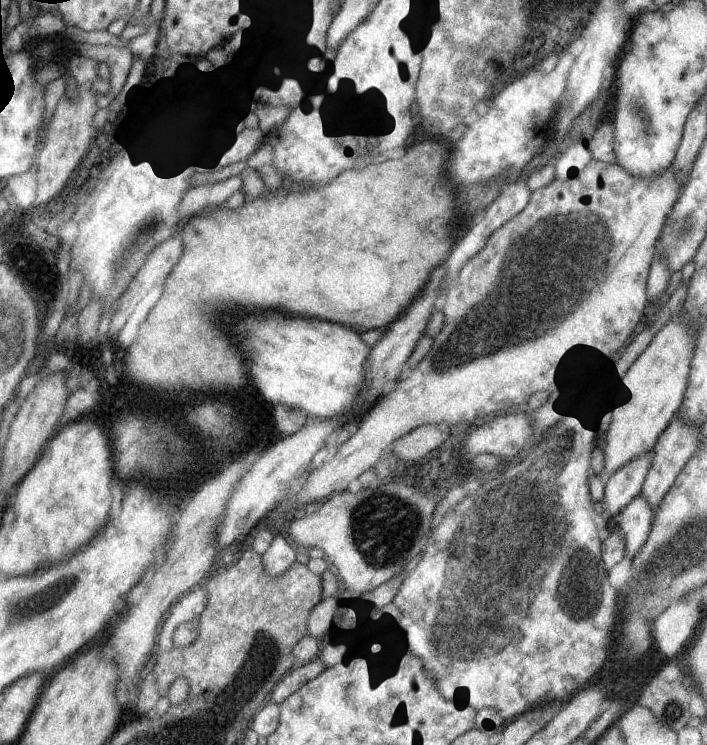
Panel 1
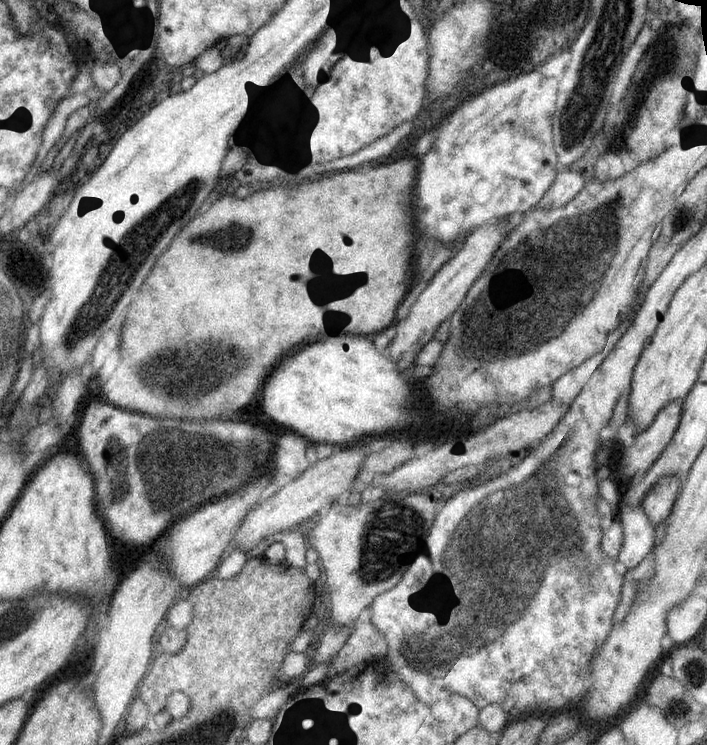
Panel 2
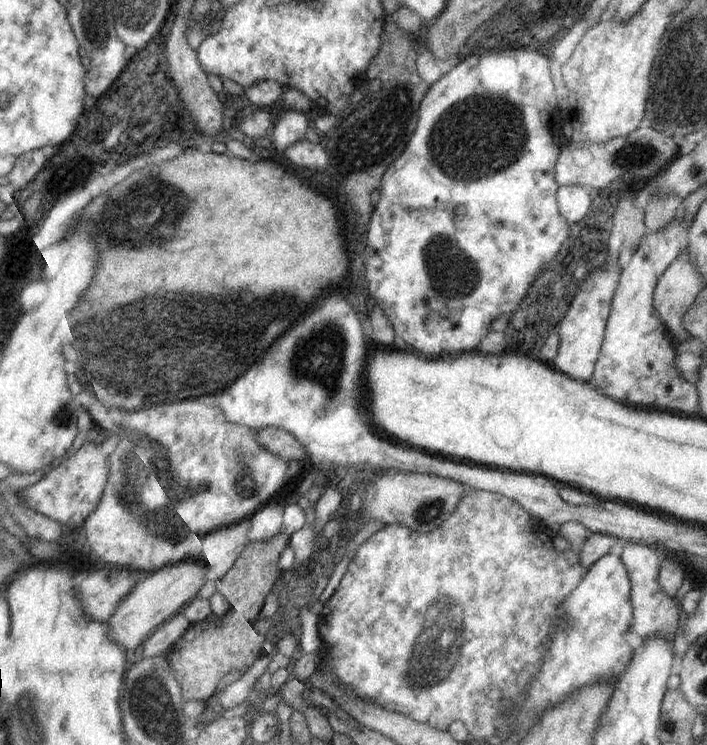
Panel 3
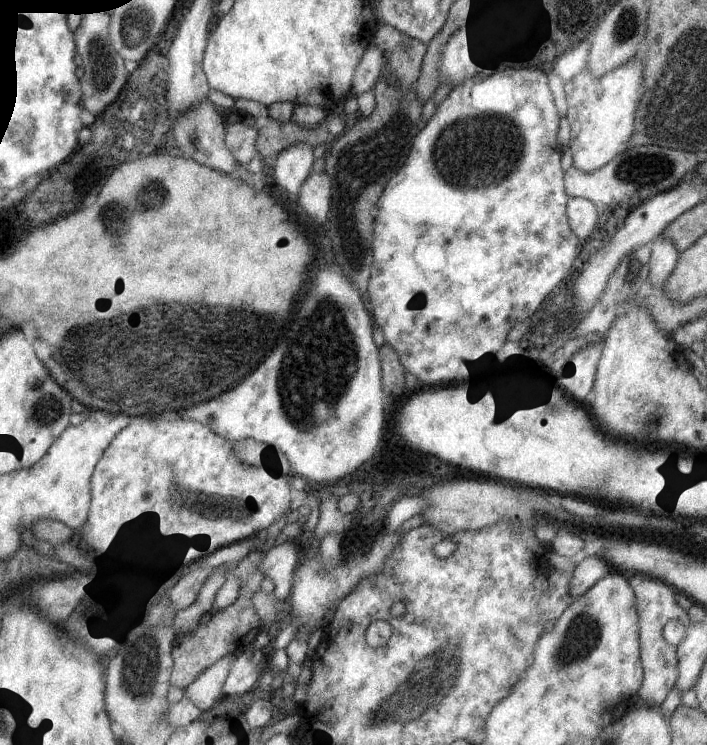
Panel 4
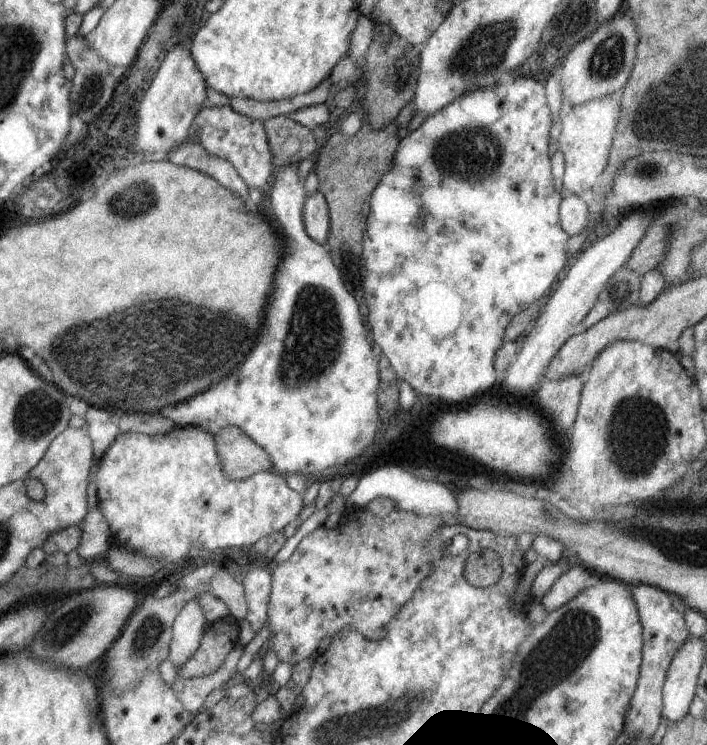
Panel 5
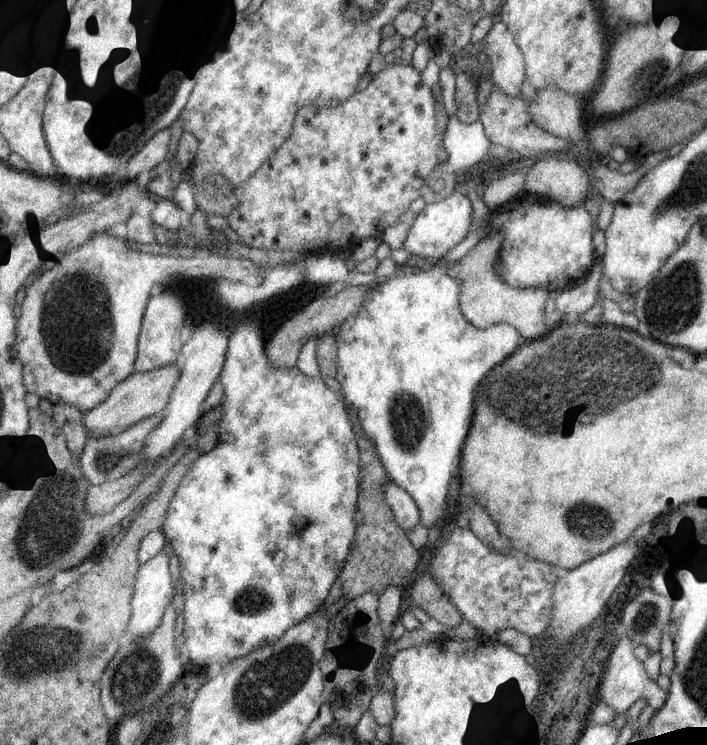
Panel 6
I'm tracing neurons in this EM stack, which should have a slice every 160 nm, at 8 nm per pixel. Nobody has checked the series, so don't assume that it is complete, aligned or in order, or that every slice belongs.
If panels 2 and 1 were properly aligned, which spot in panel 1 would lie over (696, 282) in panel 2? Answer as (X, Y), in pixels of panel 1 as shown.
(691, 292)

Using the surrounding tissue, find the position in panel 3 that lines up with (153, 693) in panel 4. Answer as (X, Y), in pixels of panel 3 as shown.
(161, 706)

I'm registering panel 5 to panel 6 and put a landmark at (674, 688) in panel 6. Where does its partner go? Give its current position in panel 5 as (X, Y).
(57, 34)

